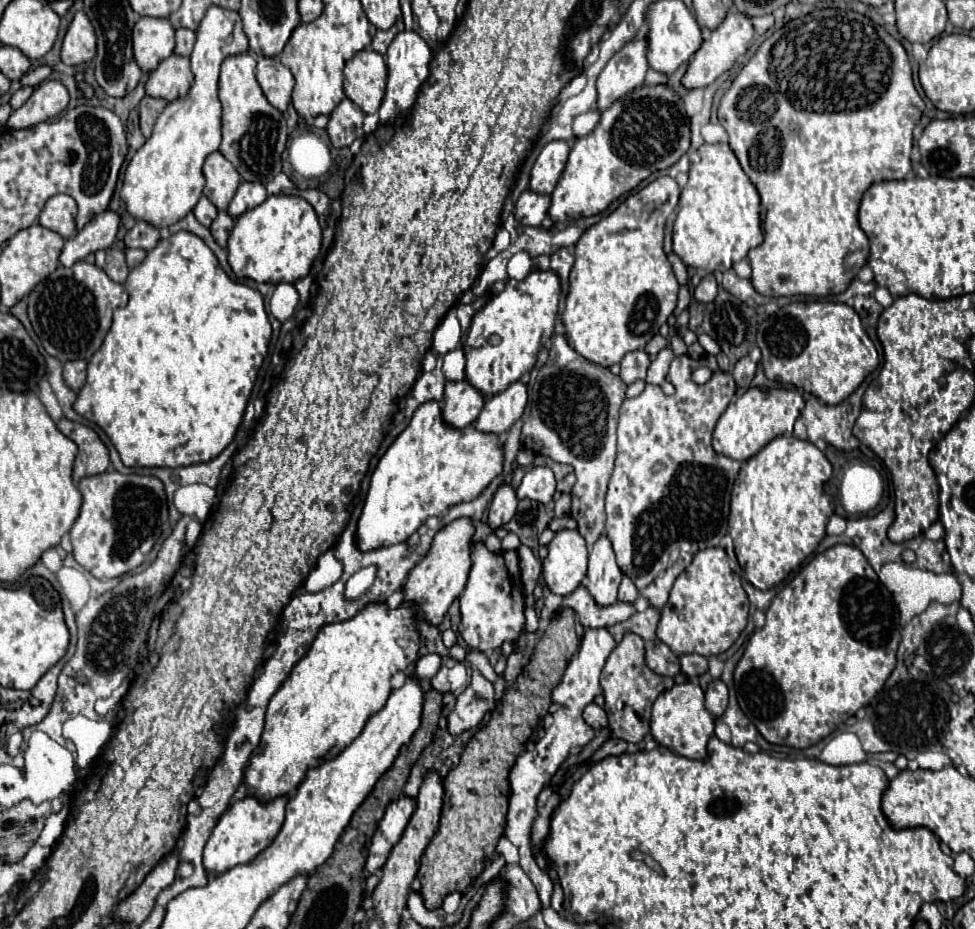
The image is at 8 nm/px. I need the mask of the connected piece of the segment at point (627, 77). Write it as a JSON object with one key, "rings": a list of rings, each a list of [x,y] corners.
{"rings":[[[647,40],[625,44],[603,68],[597,78],[597,112],[607,110],[617,98],[639,88],[647,72]]]}

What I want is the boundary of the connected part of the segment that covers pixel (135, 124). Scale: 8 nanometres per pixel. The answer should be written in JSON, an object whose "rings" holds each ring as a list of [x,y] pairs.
{"rings":[[[133,110],[129,114],[129,120],[127,120],[127,144],[133,150],[139,150],[145,144],[145,138],[143,138],[143,134],[139,130],[139,114],[137,114],[137,110]]]}

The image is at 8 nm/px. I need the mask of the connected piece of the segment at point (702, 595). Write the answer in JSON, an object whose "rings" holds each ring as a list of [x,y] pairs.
{"rings":[[[706,548],[693,556],[693,562],[677,576],[667,604],[661,608],[657,638],[677,656],[701,654],[717,656],[725,652],[747,626],[749,598],[742,586],[742,573],[731,570],[724,548]]]}

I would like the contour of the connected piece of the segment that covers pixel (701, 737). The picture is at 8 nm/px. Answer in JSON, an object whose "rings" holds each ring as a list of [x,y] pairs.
{"rings":[[[685,682],[685,684],[675,684],[667,692],[659,694],[659,698],[653,704],[653,714],[651,714],[651,734],[653,738],[669,748],[671,752],[685,756],[685,758],[695,758],[701,760],[707,756],[707,740],[713,736],[713,726],[715,718],[707,712],[705,708],[705,696],[703,690],[697,684]]]}

